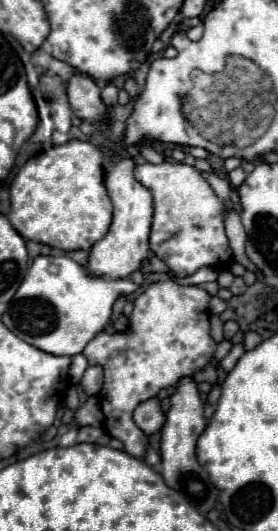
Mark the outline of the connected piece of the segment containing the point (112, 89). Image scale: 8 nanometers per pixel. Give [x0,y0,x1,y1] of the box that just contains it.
[101,84,117,106]

